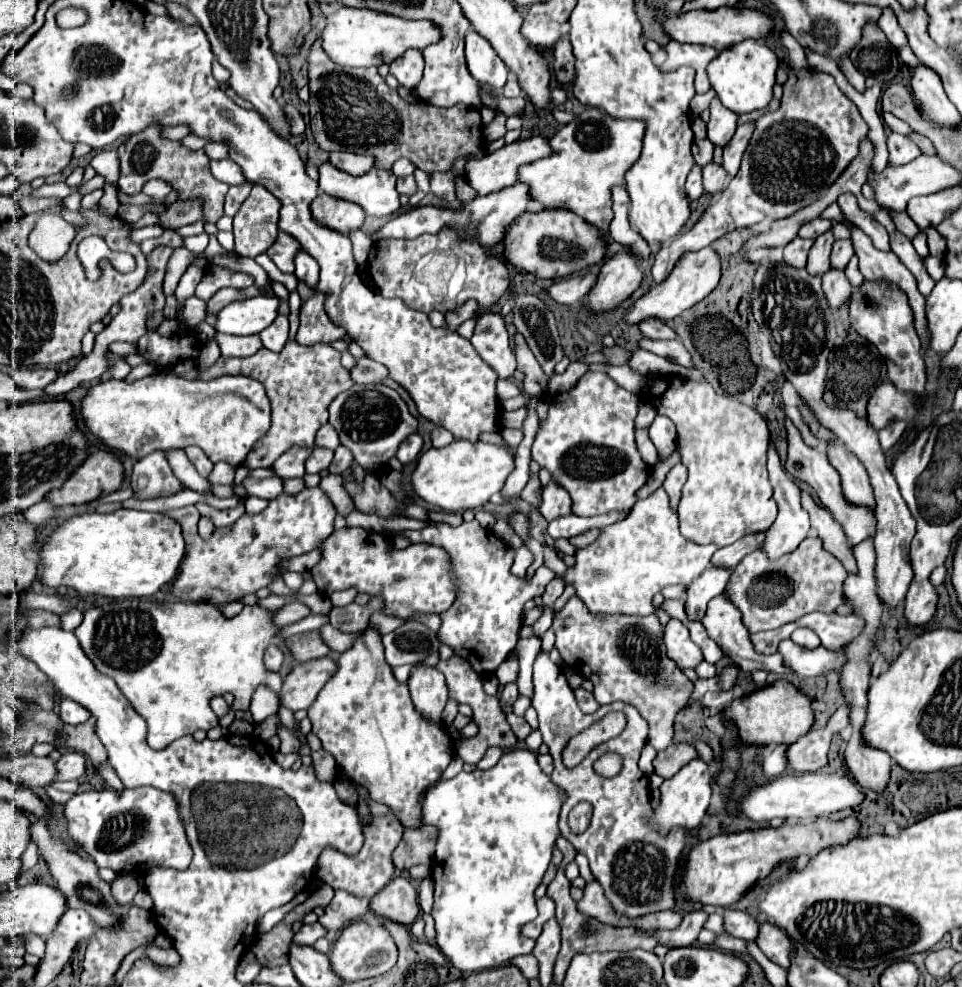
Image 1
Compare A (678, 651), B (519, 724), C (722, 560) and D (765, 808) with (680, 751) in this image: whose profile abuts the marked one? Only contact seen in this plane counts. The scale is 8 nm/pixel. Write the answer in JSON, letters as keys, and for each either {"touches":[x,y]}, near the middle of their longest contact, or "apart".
{"A":"apart","B":"apart","C":"apart","D":"apart"}

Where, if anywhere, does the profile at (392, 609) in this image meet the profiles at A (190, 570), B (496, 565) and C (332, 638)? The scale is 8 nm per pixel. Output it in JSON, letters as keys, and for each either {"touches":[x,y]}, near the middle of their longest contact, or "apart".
{"A":{"touches":[327,538]},"B":{"touches":[449,567]},"C":"apart"}

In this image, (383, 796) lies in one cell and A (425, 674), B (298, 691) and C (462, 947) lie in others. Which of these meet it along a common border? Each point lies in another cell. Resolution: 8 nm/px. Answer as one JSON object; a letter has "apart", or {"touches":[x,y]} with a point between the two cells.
{"A":{"touches":[417,710]},"B":{"touches":[325,684]},"C":{"touches":[420,814]}}

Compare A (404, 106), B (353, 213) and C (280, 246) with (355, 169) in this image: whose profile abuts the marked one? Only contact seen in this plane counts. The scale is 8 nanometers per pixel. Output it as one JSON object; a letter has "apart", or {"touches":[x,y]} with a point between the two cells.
{"A":{"touches":[356,153]},"B":"apart","C":"apart"}

